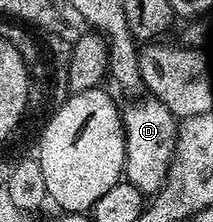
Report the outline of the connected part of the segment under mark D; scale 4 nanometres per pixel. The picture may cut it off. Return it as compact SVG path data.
M152 97L139 98L134 105L123 106L124 177L141 194L152 195L163 185L164 177L175 149L178 121L172 112Z

